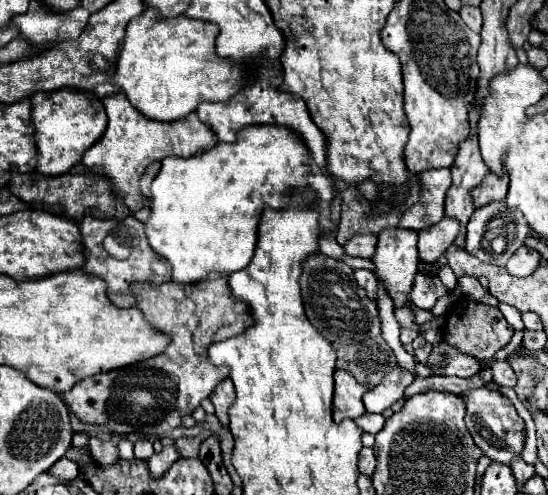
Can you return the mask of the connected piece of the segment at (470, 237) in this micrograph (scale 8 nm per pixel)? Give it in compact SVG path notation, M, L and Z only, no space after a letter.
M492 202L488 206L476 208L468 226L466 226L466 250L482 262L496 262L506 266L506 260L522 246L524 238L528 236L528 226L524 224L522 216L512 212L504 202Z

